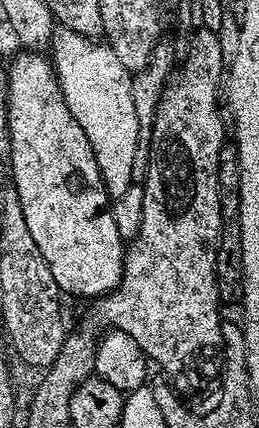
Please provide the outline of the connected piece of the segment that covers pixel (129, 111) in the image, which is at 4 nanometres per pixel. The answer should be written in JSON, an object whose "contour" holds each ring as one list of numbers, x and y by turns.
{"contour":[[67,27,55,30,52,36,53,47,52,62,54,73,58,76,58,90,68,105,68,113,72,113,80,129,84,129,84,137,88,137,88,145,92,145,92,153,102,174,107,196,111,200,118,199,135,186,133,166,140,138,128,69,124,69,120,57,116,57,109,43,89,39]]}

